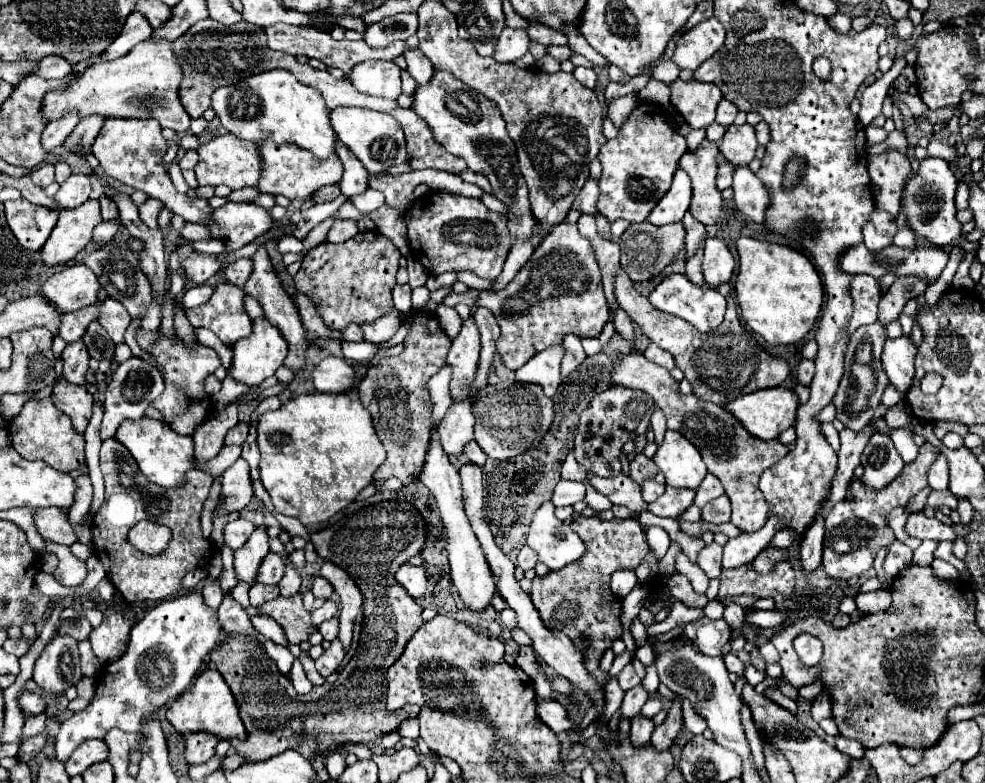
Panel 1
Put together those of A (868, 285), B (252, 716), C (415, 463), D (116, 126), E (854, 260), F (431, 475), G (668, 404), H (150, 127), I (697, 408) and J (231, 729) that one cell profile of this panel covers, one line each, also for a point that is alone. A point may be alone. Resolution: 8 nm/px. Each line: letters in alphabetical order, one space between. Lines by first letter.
A
B
C
D H
E
F
G I
J

